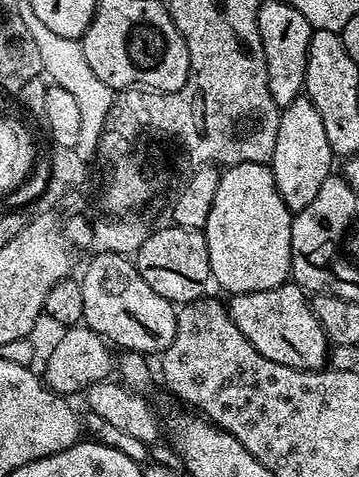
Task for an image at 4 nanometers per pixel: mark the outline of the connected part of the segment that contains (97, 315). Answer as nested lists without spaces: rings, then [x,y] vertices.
[[[97,255],[90,262],[81,274],[81,294],[85,297],[83,323],[123,351],[137,351],[147,357],[167,351],[177,333],[176,304],[156,293],[128,256]]]

